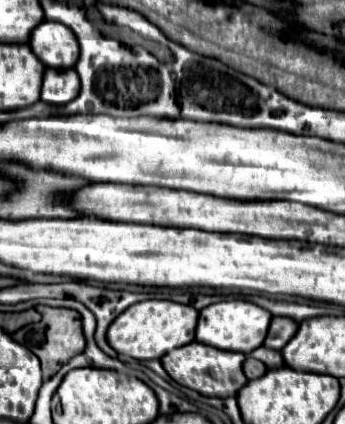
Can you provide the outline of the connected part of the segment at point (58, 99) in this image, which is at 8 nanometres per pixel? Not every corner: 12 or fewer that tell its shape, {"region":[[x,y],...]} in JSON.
{"region":[[45,69],[41,101],[65,105],[79,93],[75,69]]}

